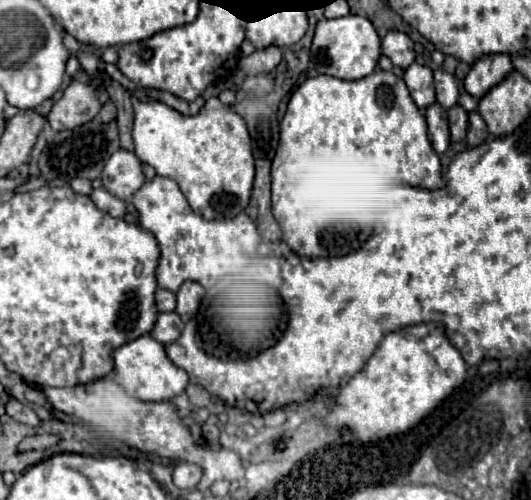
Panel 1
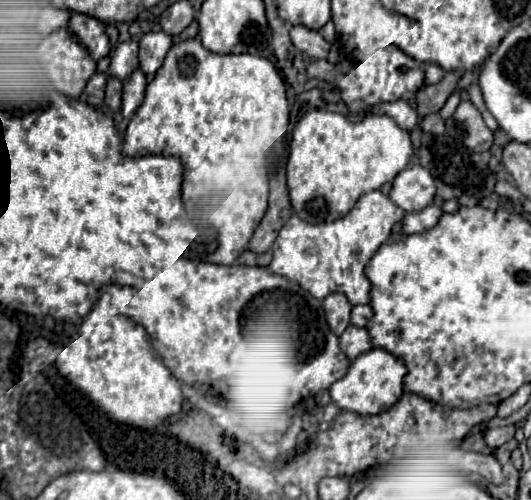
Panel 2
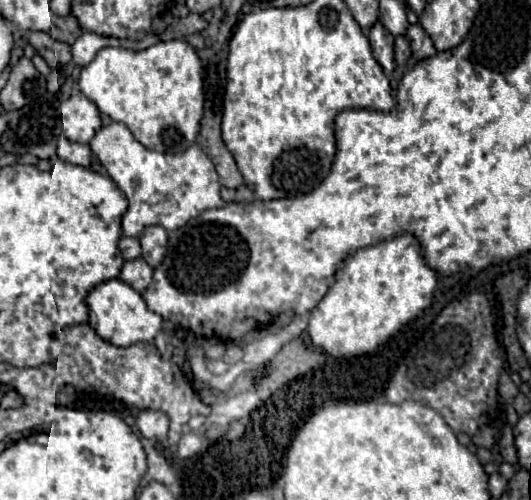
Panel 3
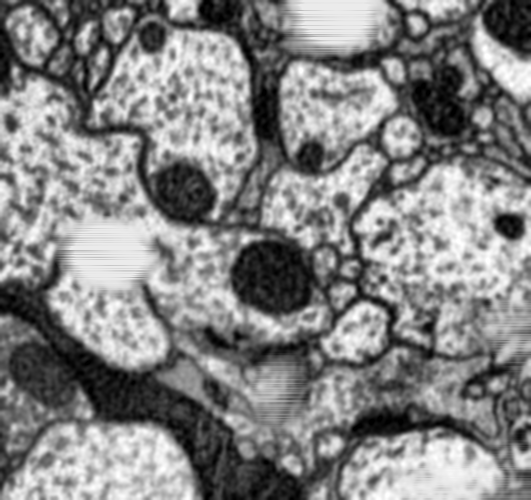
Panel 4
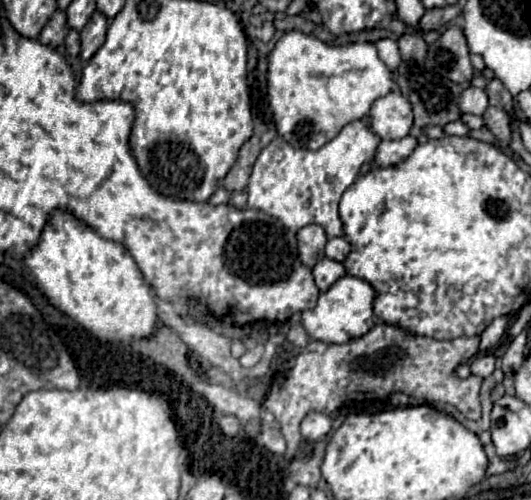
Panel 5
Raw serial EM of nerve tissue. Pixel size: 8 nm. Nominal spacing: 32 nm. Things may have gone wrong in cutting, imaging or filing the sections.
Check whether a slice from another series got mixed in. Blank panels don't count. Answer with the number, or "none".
none

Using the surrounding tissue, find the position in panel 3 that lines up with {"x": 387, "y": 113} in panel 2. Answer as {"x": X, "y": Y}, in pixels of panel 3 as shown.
{"x": 103, "y": 44}

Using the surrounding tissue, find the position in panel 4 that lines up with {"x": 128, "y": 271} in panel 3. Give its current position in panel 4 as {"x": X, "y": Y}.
{"x": 352, "y": 291}

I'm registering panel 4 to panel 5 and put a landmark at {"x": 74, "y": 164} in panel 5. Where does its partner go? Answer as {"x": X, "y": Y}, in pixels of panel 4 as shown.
{"x": 84, "y": 193}

